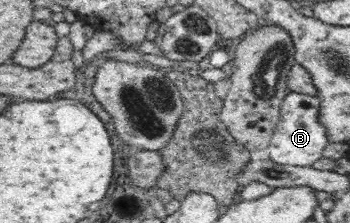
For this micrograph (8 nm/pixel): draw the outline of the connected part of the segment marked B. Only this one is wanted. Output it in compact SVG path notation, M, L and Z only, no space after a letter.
M289 92L279 108L279 121L272 129L269 159L278 164L310 167L322 158L322 151L329 144L326 129L319 123L321 98L300 92Z

